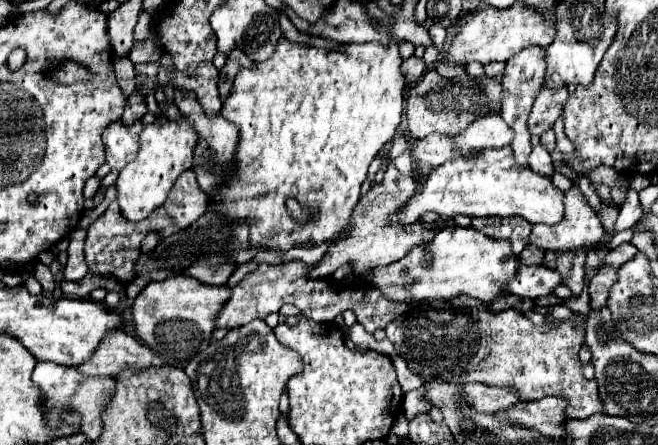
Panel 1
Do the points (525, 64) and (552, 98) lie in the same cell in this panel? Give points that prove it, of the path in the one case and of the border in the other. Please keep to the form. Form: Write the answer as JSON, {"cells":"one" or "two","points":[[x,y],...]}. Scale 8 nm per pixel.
{"cells":"two","points":[[531,135],[528,129],[528,119],[534,101],[536,100],[536,97],[540,94],[540,91],[544,86]]}

